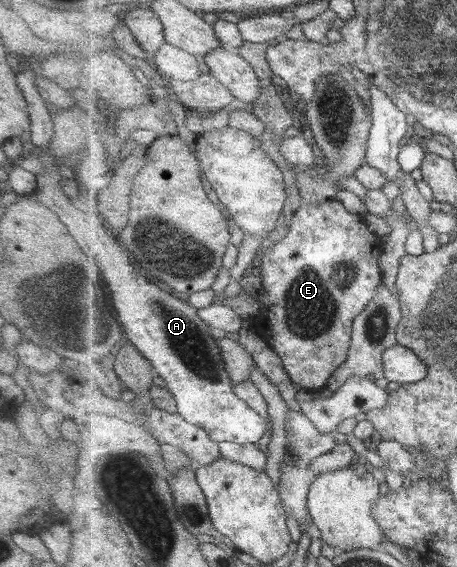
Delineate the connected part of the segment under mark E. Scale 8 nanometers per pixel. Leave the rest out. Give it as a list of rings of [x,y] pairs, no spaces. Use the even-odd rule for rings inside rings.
[[[328,199],[320,205],[302,203],[290,221],[290,231],[262,257],[265,295],[257,299],[260,313],[255,325],[282,358],[294,384],[307,391],[326,388],[330,376],[348,361],[353,345],[354,319],[376,298],[383,283],[381,257],[384,239],[368,229],[364,217],[350,213],[341,201]]]

